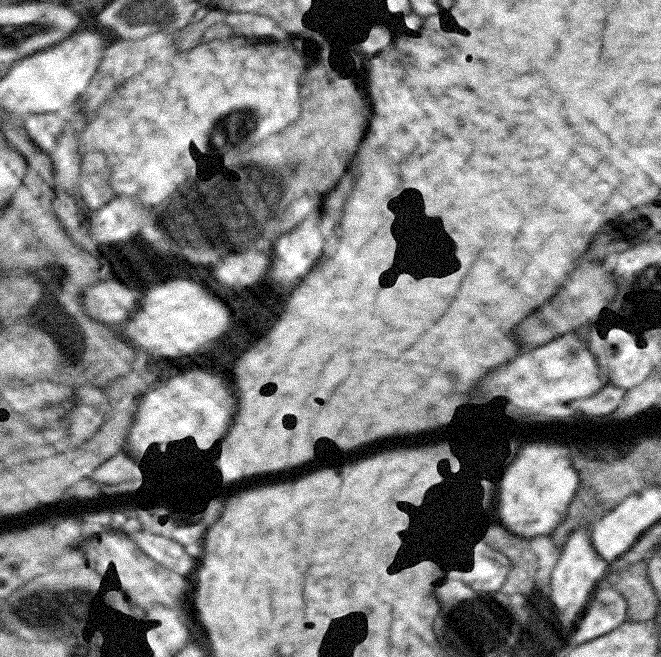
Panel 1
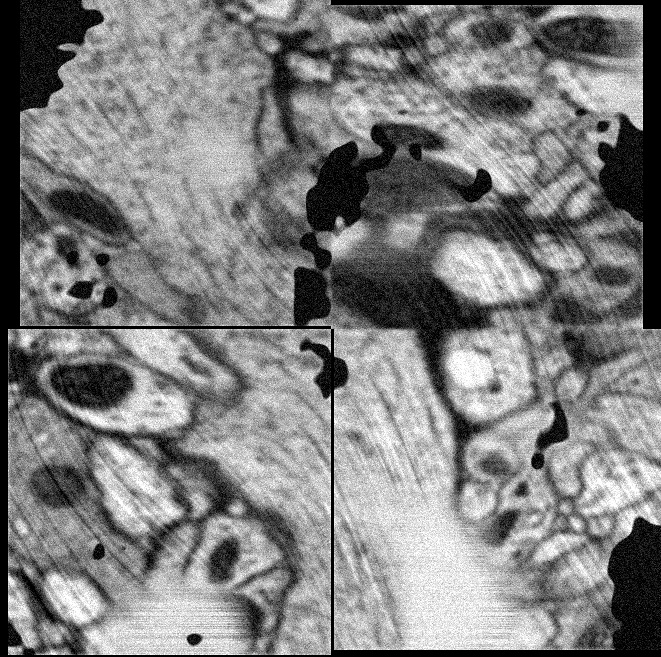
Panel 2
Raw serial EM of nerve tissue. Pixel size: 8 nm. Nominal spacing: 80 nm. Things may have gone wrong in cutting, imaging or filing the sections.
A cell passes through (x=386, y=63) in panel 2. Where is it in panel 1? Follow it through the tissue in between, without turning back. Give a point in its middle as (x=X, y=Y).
(x=248, y=25)

